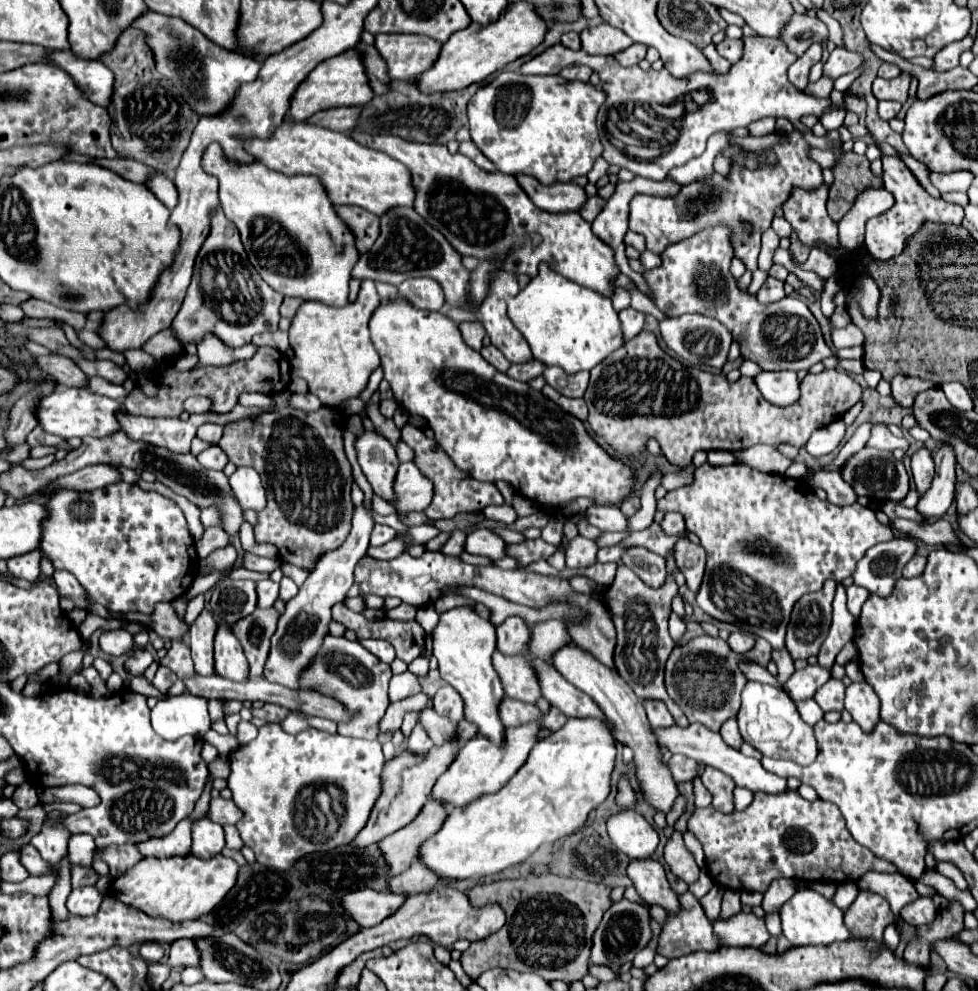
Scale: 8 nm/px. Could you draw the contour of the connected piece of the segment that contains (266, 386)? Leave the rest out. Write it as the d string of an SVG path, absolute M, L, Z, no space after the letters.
M169 329L157 333L153 339L149 339L143 345L143 349L159 359L157 373L151 375L159 385L159 393L153 399L149 399L139 389L133 389L127 397L127 411L137 413L137 415L177 417L179 413L183 413L183 401L191 395L205 395L205 397L213 399L213 411L215 413L227 413L235 407L237 395L241 391L257 391L257 393L273 395L273 393L285 391L287 385L289 385L289 369L291 369L289 359L287 359L285 353L281 353L277 349L271 349L271 347L259 347L259 351L253 355L253 359L247 359L247 361L233 361L225 367L201 367L201 369L185 371L185 373L173 373L171 371L173 355L177 351L181 351L183 347L173 337L173 333Z

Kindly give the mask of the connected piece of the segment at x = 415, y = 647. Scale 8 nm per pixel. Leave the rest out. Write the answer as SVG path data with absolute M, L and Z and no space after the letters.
M337 603L333 607L333 621L343 623L347 629L355 631L359 639L389 641L397 651L397 657L405 663L411 663L425 649L425 631L417 621L367 621L361 613L347 609L345 603Z

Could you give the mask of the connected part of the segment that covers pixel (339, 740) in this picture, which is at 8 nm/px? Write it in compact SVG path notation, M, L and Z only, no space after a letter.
M265 723L259 727L259 735L247 745L239 745L231 757L229 789L233 801L245 811L243 819L235 825L245 845L255 851L261 865L287 871L291 865L307 853L331 851L339 845L347 845L365 827L375 801L381 795L381 771L385 757L379 741L329 735L319 729L305 729L295 737L285 733L277 723Z

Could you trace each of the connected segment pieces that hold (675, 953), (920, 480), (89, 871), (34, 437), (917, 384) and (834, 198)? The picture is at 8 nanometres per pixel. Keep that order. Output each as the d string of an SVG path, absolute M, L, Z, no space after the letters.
M693 893L679 895L681 911L667 915L667 923L659 935L657 953L667 959L689 955L695 951L715 951L715 935L699 899Z
M921 449L911 457L911 471L913 471L917 493L919 495L927 493L927 489L931 487L933 473L935 473L935 465L933 465L929 449Z
M73 865L71 869L71 883L73 887L81 887L81 885L95 885L99 879L97 871L93 867L85 867L85 865Z
M35 427L35 429L29 433L27 443L29 443L31 447L35 447L35 445L59 445L61 439L59 439L59 437L53 437L53 435L47 435L45 431L41 431L41 427Z
M897 375L893 381L891 381L891 395L893 399L903 405L903 407L911 407L913 405L913 399L917 393L929 389L929 387L935 387L933 383L927 383L923 379L913 379L913 377L903 377L903 375Z
M853 149L837 155L831 171L833 171L833 185L829 189L827 211L835 221L839 221L849 211L859 191L883 185L883 181L869 171L867 157L857 155Z

